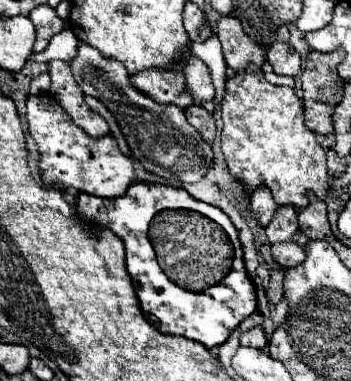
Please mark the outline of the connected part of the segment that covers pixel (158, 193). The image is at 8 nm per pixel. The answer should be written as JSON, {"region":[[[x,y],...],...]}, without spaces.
{"region":[[[133,183],[125,195],[121,197],[95,197],[89,193],[79,193],[77,197],[77,215],[79,219],[87,221],[95,229],[111,229],[121,237],[125,243],[125,253],[127,253],[127,269],[131,275],[131,281],[137,287],[137,299],[141,303],[141,311],[147,315],[151,325],[165,333],[165,335],[181,335],[193,341],[203,343],[205,347],[215,347],[223,345],[231,331],[245,321],[251,313],[257,311],[257,299],[255,291],[251,293],[253,285],[245,269],[231,271],[223,283],[217,283],[215,287],[209,287],[207,291],[195,293],[179,287],[173,283],[159,267],[153,247],[149,245],[147,237],[147,223],[151,223],[151,215],[155,211],[163,211],[167,207],[175,209],[189,209],[189,211],[199,211],[201,215],[207,215],[209,219],[221,219],[223,211],[203,203],[195,197],[191,197],[185,189],[177,187],[167,187],[159,183]]]}

